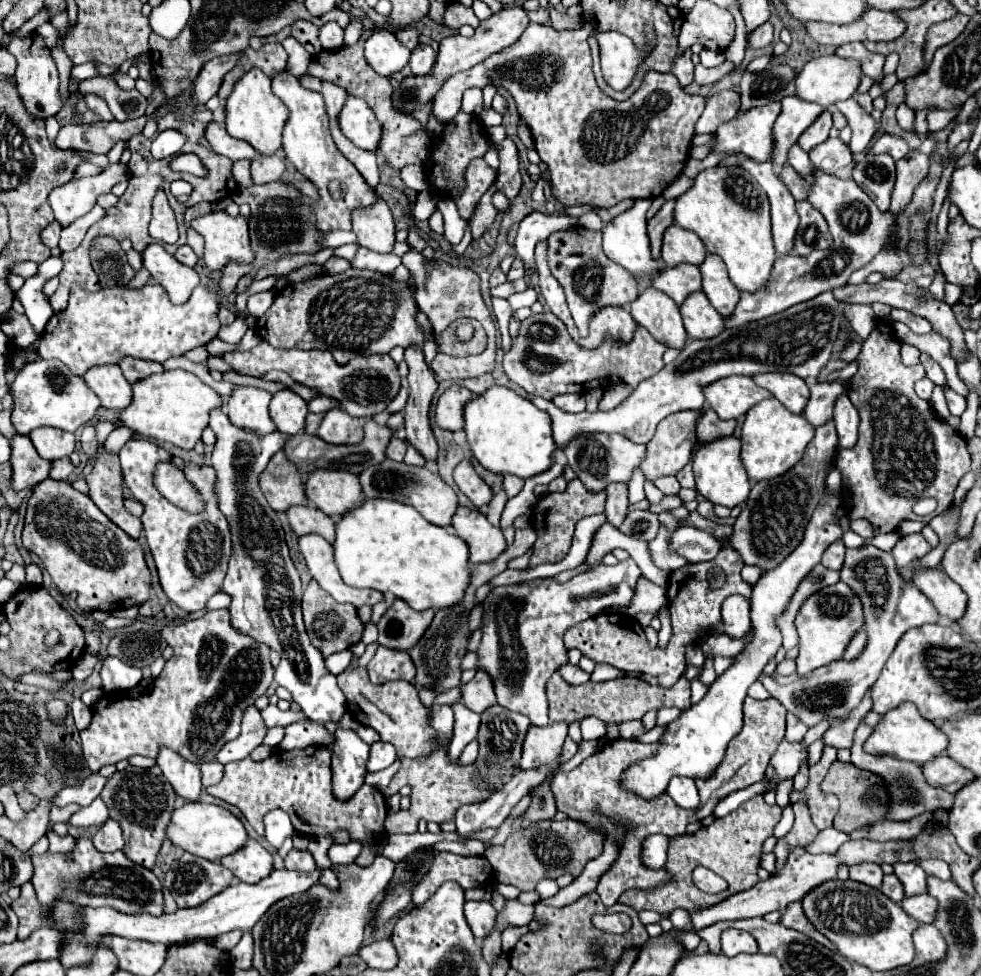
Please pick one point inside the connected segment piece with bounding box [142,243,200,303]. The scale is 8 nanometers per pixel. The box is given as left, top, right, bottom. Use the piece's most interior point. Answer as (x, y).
(179, 280)

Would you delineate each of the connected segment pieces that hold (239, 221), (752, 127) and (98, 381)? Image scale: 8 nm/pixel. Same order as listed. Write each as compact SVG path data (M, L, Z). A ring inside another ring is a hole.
M212 211L192 219L190 227L198 231L206 241L204 263L210 271L220 271L228 259L240 263L250 263L254 259L246 217L232 217L226 211Z
M770 101L770 105L748 109L728 123L720 125L716 131L714 153L742 151L750 159L768 161L772 149L772 123L780 113L780 103Z
M94 365L84 373L84 381L98 395L102 407L124 409L132 401L132 387L118 365Z

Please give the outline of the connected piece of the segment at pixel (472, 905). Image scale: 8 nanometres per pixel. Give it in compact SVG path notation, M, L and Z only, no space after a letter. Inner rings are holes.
M468 901L464 905L466 921L474 933L476 939L484 939L488 933L494 931L496 921L496 909L488 901Z

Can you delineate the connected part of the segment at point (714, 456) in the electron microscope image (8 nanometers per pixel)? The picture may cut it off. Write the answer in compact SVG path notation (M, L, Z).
M718 437L718 441L710 443L694 443L692 449L692 467L694 467L694 479L696 479L696 491L712 501L714 505L726 505L734 507L748 499L750 493L750 481L746 475L746 469L740 463L740 439L730 437Z

